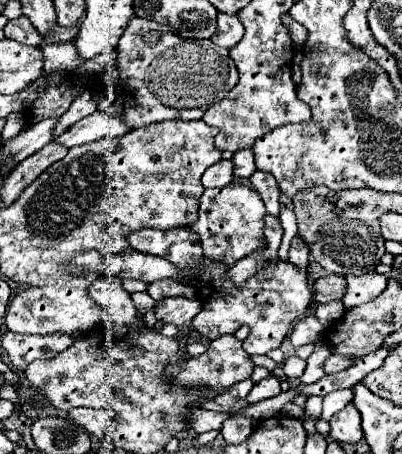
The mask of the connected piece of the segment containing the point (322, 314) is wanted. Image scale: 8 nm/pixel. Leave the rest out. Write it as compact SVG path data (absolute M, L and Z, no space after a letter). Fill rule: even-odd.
M332 301L332 303L326 303L326 305L318 305L316 307L316 317L318 321L324 325L324 327L330 327L334 325L336 321L340 321L344 315L344 307L340 301Z

